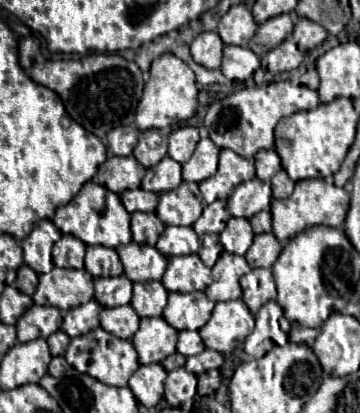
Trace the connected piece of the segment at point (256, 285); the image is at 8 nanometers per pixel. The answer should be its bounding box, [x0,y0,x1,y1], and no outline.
[240,269,276,313]

